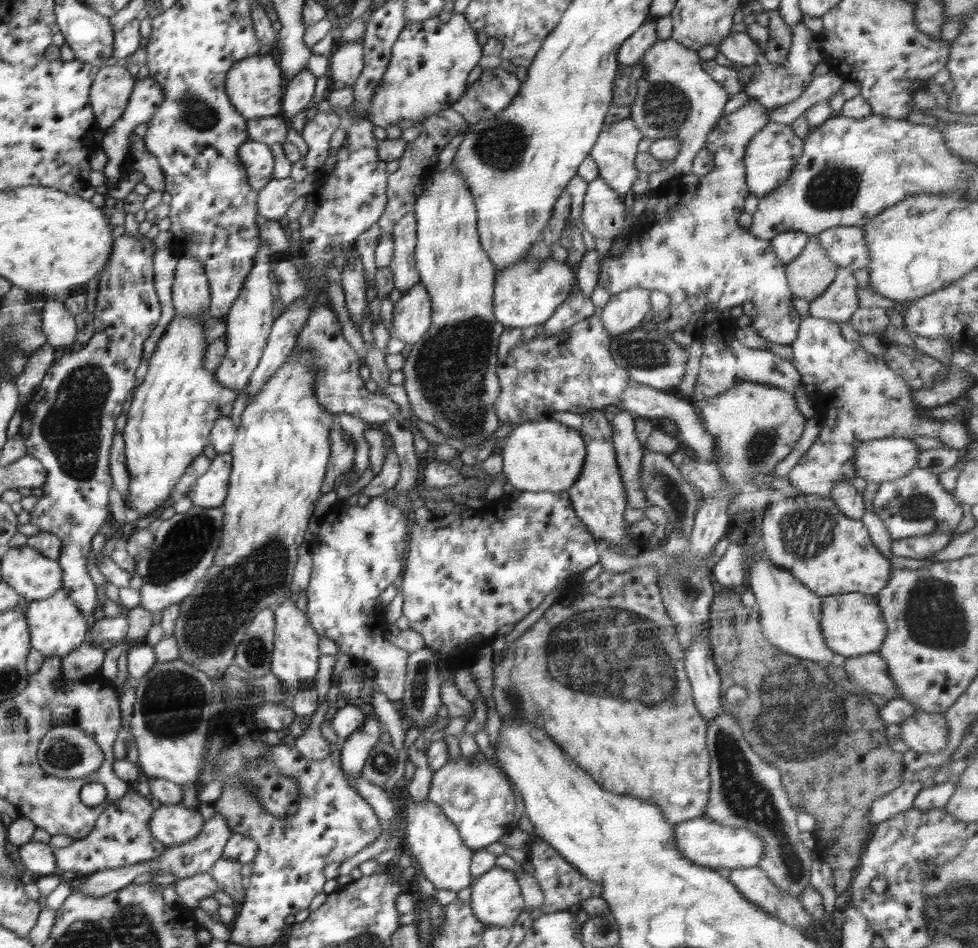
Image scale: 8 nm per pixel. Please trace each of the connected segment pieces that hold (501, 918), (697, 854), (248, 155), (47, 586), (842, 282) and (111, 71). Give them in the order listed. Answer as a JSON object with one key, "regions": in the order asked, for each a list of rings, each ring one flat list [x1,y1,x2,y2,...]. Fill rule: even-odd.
{"regions":[[[494,866,485,874,482,874,476,883,472,884,472,898,468,903,471,906,473,916,486,927,512,926,515,920,526,909,526,904,521,896,521,889,517,877,512,871,503,870]],[[706,816,696,817,682,823,676,824,676,847,678,851,688,857,691,862,695,864,705,866,712,870,716,870,718,867,725,869,734,868,750,868,760,863,761,859,764,859,764,839,760,839,758,833,754,833,747,828,734,828,717,823,715,820,709,819]],[[248,138,240,145,238,156,247,172,247,182,252,190,258,192,273,180,275,160,270,145]],[[28,546,5,548,3,581,17,590,24,602,44,600,63,588,63,568,57,560]],[[839,267,836,278,818,298,809,301,809,316,841,322,849,321,860,308,858,284,850,268]],[[121,65,99,67,92,82,90,99,95,120,104,132,122,118,134,88,134,77]]]}

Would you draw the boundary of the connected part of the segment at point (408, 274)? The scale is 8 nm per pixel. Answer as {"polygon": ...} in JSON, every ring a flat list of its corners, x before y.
{"polygon":[[414,212,402,216,392,230,394,252,389,264,394,274,394,287,398,291,407,291,420,283,420,273,416,270,415,246,417,224]]}

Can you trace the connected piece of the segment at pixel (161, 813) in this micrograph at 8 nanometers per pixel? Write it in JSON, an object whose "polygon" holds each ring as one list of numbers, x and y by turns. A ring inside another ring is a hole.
{"polygon":[[160,805,151,817,152,835,166,847,181,845,196,838,204,826,197,808,186,805]]}

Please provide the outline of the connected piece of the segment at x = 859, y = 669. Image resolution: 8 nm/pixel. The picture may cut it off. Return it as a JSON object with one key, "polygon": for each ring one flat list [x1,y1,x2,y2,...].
{"polygon":[[878,653,846,657,842,665,849,679,857,684,857,688,882,694,887,699,898,697,896,685,889,677,886,661]]}

